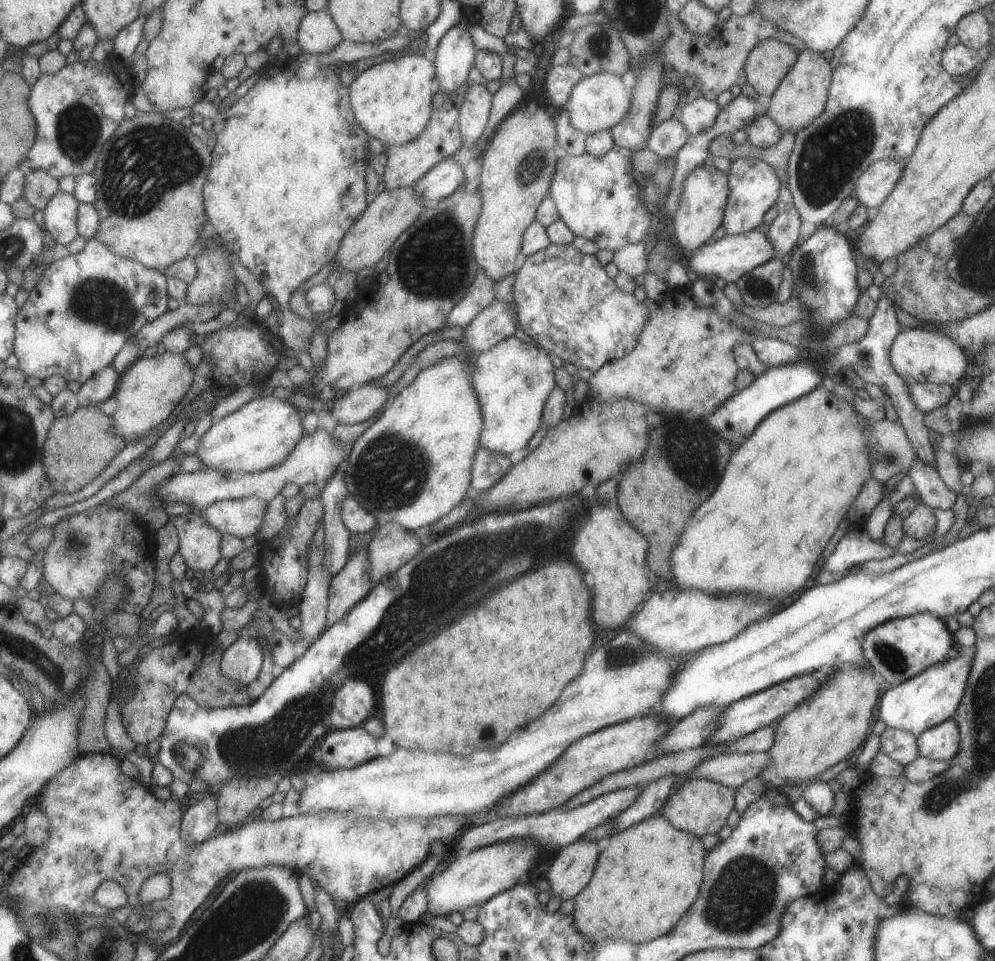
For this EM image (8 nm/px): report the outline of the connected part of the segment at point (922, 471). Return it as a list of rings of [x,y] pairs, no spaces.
[[[917,456],[911,461],[907,474],[919,491],[920,502],[925,505],[948,507],[955,502],[956,494],[945,486],[931,463],[923,462]]]

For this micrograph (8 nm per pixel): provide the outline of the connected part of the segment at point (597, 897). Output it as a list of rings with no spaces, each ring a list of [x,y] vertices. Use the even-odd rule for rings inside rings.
[[[658,814],[611,834],[601,845],[589,882],[572,898],[574,909],[571,915],[575,928],[592,943],[601,939],[619,938],[637,944],[666,935],[697,898],[704,856],[705,850],[699,838],[693,833],[676,829]]]

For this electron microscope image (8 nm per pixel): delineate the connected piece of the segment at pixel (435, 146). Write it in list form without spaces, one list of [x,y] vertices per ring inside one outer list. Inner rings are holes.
[[[465,81],[459,88],[451,92],[437,91],[432,98],[432,111],[429,122],[424,131],[412,141],[384,149],[386,153],[386,165],[384,173],[379,180],[385,184],[385,189],[398,189],[399,187],[410,187],[430,168],[447,157],[451,157],[455,151],[462,146],[458,129],[458,112],[462,105],[464,94],[470,86]]]

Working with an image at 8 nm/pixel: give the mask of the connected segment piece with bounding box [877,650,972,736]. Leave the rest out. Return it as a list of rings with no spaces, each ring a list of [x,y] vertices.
[[[955,650],[948,659],[890,687],[880,695],[878,718],[886,727],[906,730],[915,736],[940,722],[953,719],[965,690],[971,663],[971,657],[967,658]]]

